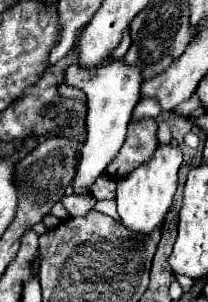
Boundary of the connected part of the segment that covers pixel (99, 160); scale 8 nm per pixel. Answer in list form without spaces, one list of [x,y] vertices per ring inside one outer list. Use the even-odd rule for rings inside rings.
[[[113,59],[109,63],[103,63],[103,67],[97,67],[95,71],[87,71],[87,69],[79,69],[79,67],[71,65],[65,69],[65,83],[81,89],[87,95],[87,105],[89,105],[87,143],[81,147],[81,159],[79,159],[77,175],[73,179],[73,191],[89,193],[91,183],[105,171],[105,167],[119,153],[119,147],[125,141],[131,113],[141,99],[143,75],[141,75],[141,71],[137,71],[137,67],[123,63],[123,59],[119,59],[119,61]]]

